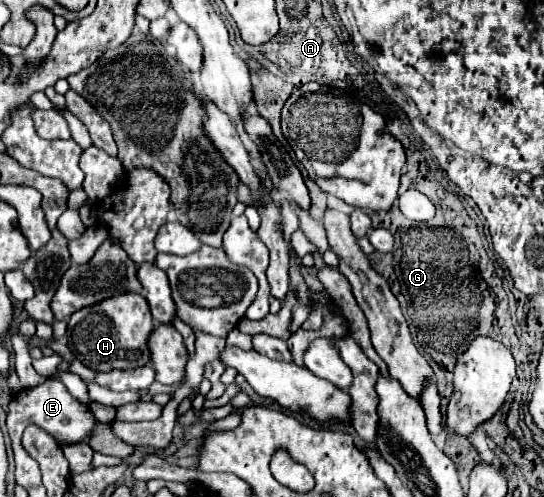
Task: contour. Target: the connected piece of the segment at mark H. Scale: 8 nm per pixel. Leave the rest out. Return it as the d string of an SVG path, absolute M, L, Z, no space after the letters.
M119 294L115 298L107 298L107 302L99 302L99 306L87 306L71 314L67 324L69 350L95 372L149 366L151 354L147 342L153 328L147 300L141 294Z

